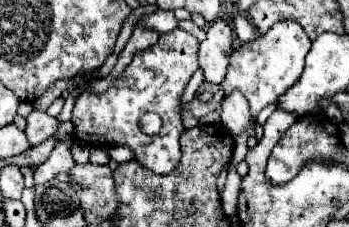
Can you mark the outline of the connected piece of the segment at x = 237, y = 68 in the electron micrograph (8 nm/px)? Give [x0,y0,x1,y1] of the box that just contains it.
[223,20,311,164]

